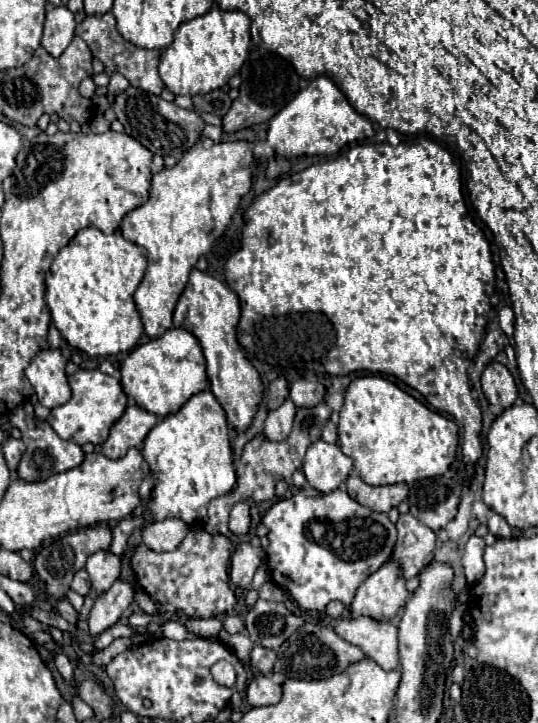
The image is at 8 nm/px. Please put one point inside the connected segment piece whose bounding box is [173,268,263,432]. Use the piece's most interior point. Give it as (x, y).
(208, 309)

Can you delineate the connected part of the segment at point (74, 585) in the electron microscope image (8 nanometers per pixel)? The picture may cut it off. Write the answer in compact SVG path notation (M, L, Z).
M79 570L73 580L71 580L71 590L75 590L77 594L85 596L89 590L91 590L91 584L89 584L89 574L85 570Z

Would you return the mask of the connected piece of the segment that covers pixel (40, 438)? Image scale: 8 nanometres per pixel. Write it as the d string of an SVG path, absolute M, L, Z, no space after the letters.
M29 402L25 404L19 404L13 412L11 412L11 424L17 426L21 430L21 440L27 446L27 450L23 452L19 464L17 464L17 478L23 480L23 482L39 482L39 480L47 480L51 478L53 474L59 474L59 472L65 472L65 470L71 470L71 468L77 468L81 462L83 462L83 450L79 444L71 442L71 440L63 440L55 434L55 430L49 426L49 422L39 422L33 414L33 408Z

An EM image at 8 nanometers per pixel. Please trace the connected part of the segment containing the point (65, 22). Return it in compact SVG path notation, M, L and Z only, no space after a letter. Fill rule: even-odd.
M65 6L49 8L45 18L45 30L41 46L53 56L59 58L63 50L69 46L69 42L75 36L75 20L73 12L69 12Z

